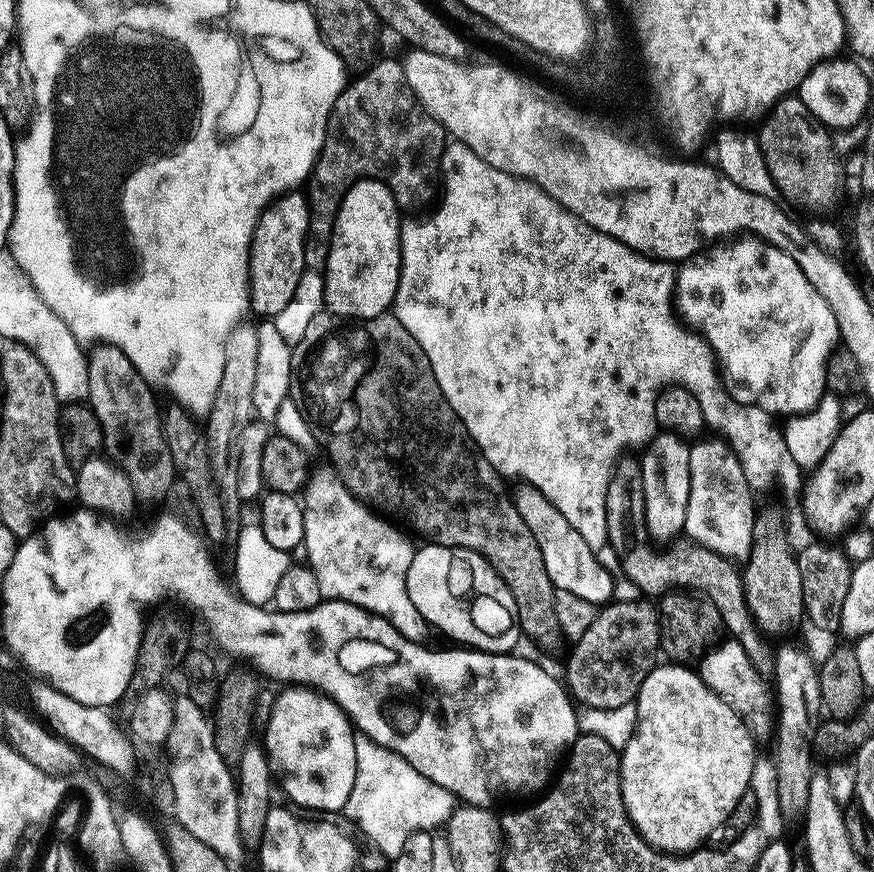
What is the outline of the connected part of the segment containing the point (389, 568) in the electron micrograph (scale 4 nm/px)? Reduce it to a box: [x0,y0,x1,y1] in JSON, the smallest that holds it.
[303,467,430,641]

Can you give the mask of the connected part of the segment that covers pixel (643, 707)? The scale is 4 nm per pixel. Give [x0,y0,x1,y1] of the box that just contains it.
[620,662,756,854]

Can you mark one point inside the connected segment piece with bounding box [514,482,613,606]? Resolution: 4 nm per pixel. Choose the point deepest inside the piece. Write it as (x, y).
(573, 567)

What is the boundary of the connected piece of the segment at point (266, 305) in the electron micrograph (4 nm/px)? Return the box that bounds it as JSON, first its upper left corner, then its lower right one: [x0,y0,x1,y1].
[248,190,310,318]

